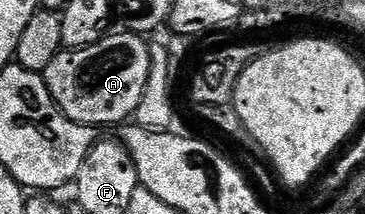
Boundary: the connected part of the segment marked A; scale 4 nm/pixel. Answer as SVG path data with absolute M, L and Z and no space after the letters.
M127 29L121 31L121 35L105 34L89 47L61 50L42 72L44 84L66 118L103 129L107 123L120 125L135 116L150 77L152 47L144 44L145 36L134 35Z

